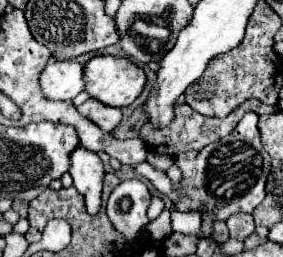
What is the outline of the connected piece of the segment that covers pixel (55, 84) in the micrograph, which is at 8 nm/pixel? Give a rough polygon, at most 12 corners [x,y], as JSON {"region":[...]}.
{"region":[[74,59],[54,61],[40,75],[42,93],[56,101],[84,89]]}

